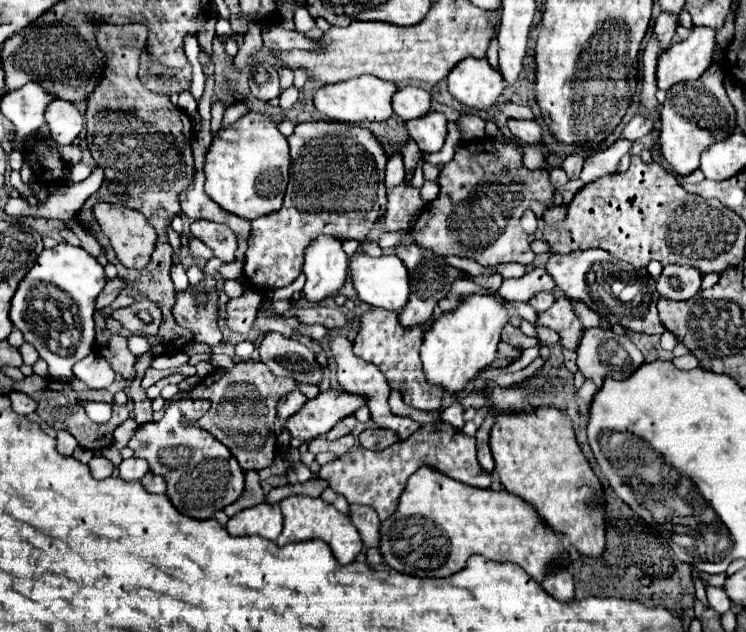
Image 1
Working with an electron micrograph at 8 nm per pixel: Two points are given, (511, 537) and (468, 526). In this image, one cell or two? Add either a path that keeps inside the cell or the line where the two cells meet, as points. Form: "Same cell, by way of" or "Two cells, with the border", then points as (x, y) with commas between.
Same cell, by way of (483, 534)

